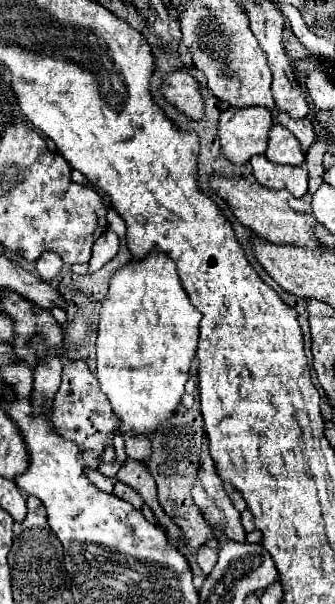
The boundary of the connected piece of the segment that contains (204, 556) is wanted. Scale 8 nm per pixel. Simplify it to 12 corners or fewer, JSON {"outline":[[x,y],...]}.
{"outline":[[209,546],[197,550],[197,564],[205,574],[217,564],[217,552]]}

